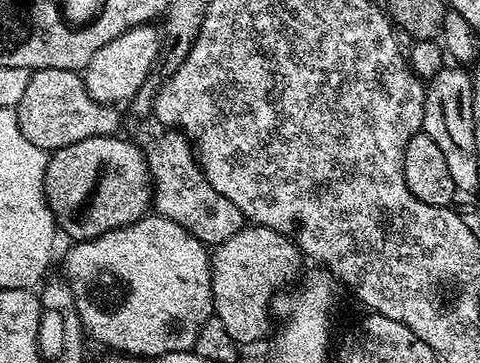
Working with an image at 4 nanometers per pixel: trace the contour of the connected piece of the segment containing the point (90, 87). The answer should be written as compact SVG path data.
M146 25L136 27L119 37L115 41L107 41L95 57L85 66L83 78L87 93L95 97L95 101L110 105L128 104L139 93L139 89L154 74L159 60L163 54L163 35L156 26Z

